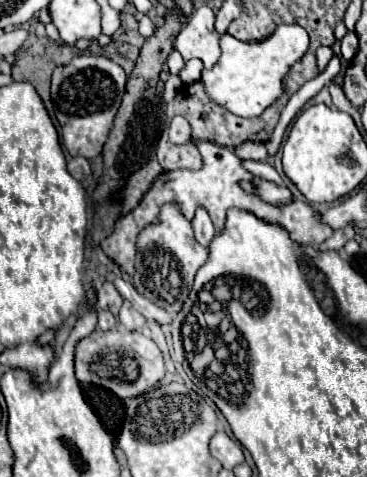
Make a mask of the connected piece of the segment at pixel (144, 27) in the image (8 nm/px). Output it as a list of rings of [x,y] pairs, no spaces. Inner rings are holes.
[[[143,16],[141,20],[139,20],[139,34],[143,36],[143,38],[149,38],[149,36],[153,36],[157,32],[157,24],[149,18],[149,16]]]

